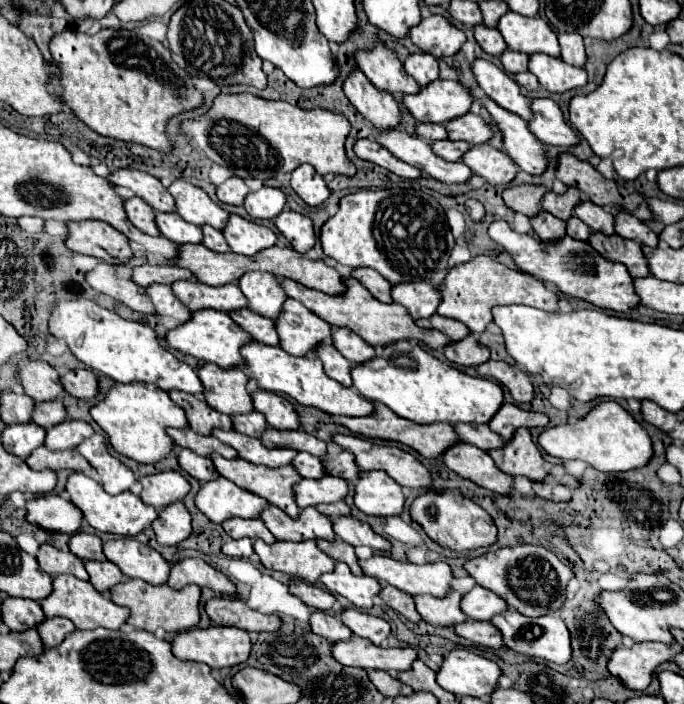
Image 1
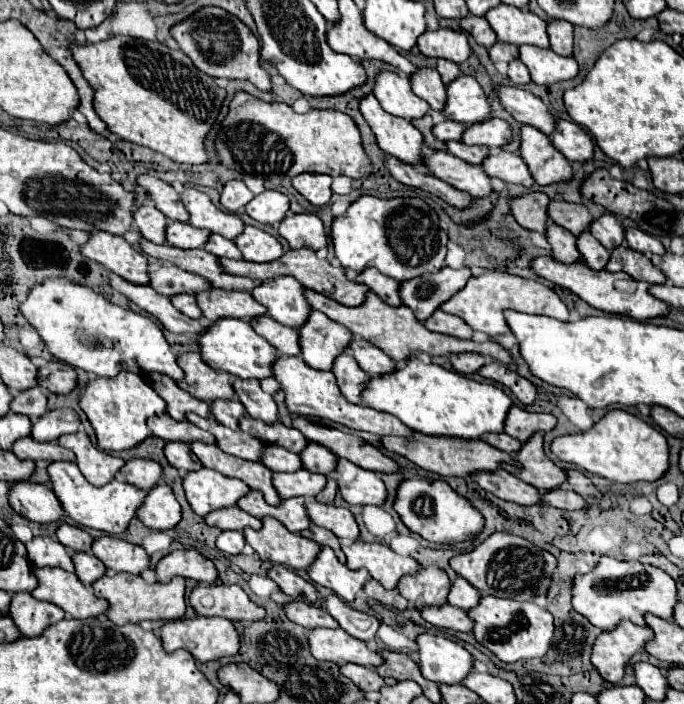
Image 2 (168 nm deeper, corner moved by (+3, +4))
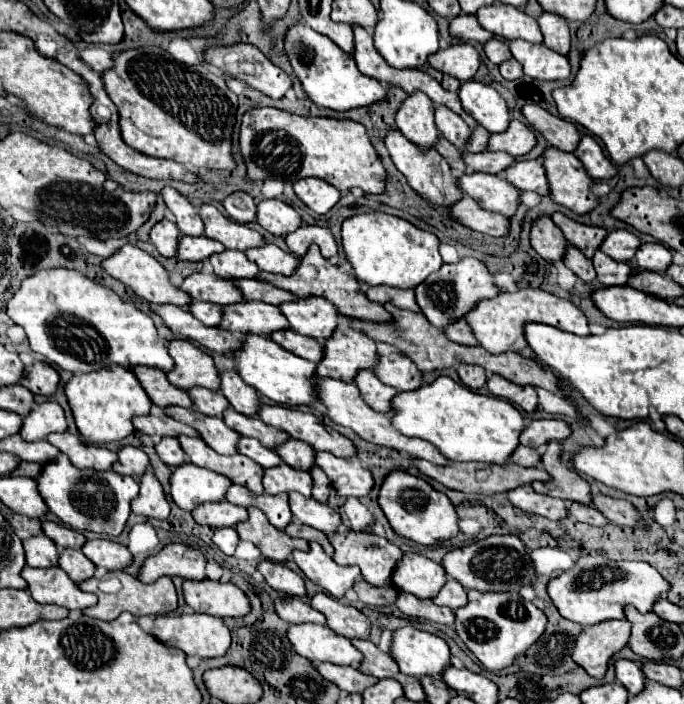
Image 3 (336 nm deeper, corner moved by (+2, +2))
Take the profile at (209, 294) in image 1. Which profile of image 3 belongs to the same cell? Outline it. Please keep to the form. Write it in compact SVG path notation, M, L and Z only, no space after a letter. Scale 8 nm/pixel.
M243 300L237 304L229 304L223 308L219 328L227 332L253 332L253 334L271 334L275 330L289 328L287 318L281 314L277 306L257 300Z

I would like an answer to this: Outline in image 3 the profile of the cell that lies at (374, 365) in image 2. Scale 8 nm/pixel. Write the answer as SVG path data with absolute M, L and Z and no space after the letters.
M389 354L379 356L377 364L373 366L375 376L385 382L387 386L397 388L399 392L415 390L421 386L421 372L417 366L403 354Z

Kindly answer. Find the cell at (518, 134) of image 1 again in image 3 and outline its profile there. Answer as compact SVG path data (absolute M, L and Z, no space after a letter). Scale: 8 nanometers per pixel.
M547 146L541 158L549 182L551 200L561 202L575 214L587 214L595 208L597 198L589 190L593 180L583 170L583 164L575 154Z

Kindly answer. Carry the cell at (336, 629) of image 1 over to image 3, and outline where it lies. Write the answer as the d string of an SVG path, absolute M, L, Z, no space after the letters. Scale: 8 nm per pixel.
M295 596L275 600L275 610L289 624L303 624L303 622L313 622L321 626L327 624L327 618L321 612L317 612L305 600L299 600Z

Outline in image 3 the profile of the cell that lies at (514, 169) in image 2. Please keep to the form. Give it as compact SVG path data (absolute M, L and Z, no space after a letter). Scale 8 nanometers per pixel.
M515 160L509 168L505 168L503 176L507 182L511 182L519 190L533 190L541 196L549 194L541 160Z

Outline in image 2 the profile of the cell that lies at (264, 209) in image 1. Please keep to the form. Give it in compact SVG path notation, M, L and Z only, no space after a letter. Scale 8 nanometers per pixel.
M266 190L248 202L246 212L256 222L272 226L272 224L278 224L280 220L284 220L288 208L290 208L288 196L284 196L282 192L276 192L276 190Z

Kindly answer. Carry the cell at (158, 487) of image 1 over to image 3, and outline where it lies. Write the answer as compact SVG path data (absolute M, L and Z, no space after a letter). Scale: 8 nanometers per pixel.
M125 446L119 450L119 460L113 466L113 472L123 474L123 476L131 476L131 478L141 478L145 474L145 470L149 468L149 458L143 450L133 448L133 446Z

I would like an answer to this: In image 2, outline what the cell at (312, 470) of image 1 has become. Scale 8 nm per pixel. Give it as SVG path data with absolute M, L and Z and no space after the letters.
M266 446L266 452L262 452L260 462L274 472L296 472L302 468L300 456L282 446Z

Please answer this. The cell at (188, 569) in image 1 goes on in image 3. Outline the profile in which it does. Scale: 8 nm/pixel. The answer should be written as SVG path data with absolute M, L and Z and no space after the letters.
M167 544L161 552L149 556L139 572L139 580L151 584L161 576L179 576L185 580L205 578L205 556L185 544Z

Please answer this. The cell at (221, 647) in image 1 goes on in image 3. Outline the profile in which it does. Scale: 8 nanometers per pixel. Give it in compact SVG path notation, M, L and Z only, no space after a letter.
M199 612L179 614L179 616L157 616L151 634L159 642L163 642L165 646L179 648L187 656L195 656L197 654L201 658L217 658L217 656L223 656L229 650L229 644L231 644L231 634L229 634L227 624L221 618L209 616L209 614L199 614Z

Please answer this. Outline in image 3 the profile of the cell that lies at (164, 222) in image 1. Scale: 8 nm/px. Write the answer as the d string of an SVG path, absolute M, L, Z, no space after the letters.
M181 236L177 246L177 258L189 260L189 262L201 262L209 258L215 252L223 252L225 246L217 240L205 238L205 236Z

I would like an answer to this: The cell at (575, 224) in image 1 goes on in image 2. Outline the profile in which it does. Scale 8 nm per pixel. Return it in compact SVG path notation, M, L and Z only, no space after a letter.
M584 232L578 240L576 240L576 246L580 250L580 254L584 256L584 262L592 268L592 270L604 270L608 260L610 260L610 252L590 234L590 232Z

